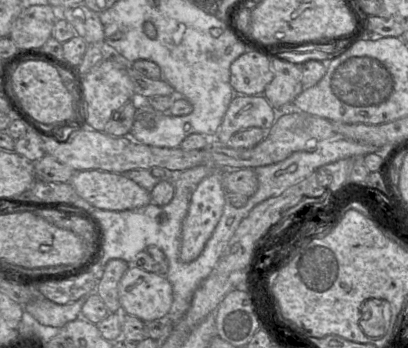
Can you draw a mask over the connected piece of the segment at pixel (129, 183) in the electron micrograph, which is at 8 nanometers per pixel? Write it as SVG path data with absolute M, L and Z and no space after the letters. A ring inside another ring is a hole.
M81 170L68 183L91 206L102 210L134 210L151 203L150 192L122 174Z

